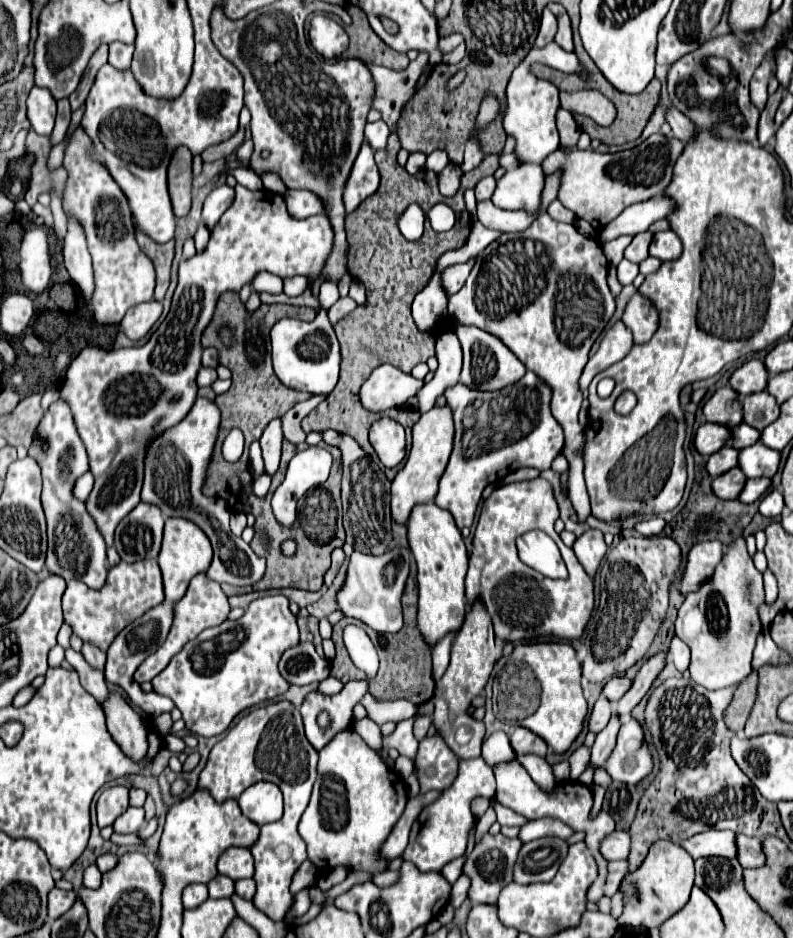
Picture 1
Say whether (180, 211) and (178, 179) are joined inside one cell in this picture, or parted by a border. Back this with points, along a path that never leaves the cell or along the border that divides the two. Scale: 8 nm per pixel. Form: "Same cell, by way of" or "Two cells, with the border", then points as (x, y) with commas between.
Same cell, by way of (184, 195)

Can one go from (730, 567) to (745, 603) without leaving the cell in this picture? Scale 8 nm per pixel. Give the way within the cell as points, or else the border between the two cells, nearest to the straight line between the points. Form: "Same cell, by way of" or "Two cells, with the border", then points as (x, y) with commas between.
Same cell, by way of (738, 591)

